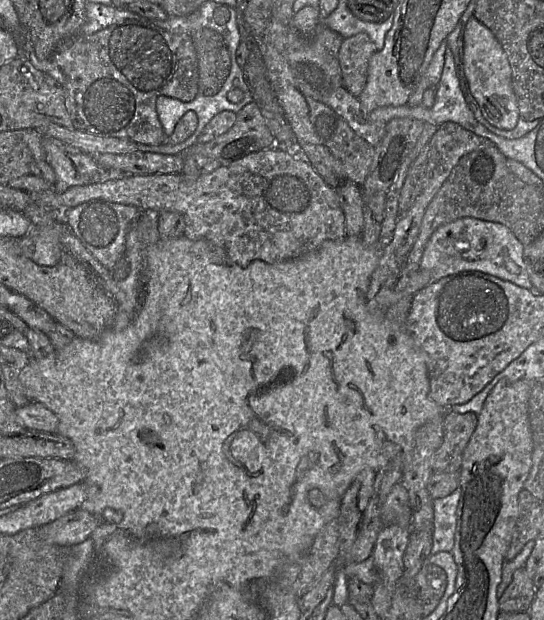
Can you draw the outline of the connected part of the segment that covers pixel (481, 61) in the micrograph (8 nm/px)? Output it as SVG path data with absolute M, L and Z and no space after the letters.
M471 16L465 26L463 71L484 118L491 125L501 129L515 128L520 115L512 87L512 69L508 57L492 31L474 16Z

